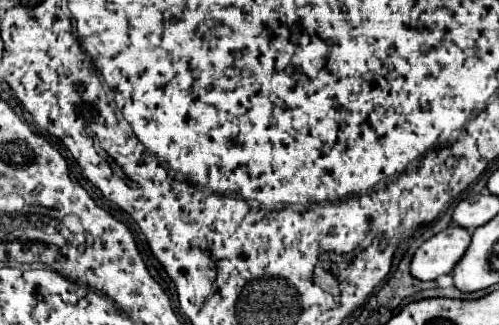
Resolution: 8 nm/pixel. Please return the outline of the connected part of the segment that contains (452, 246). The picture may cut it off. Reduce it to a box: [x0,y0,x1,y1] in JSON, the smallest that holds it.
[411,226,471,280]

